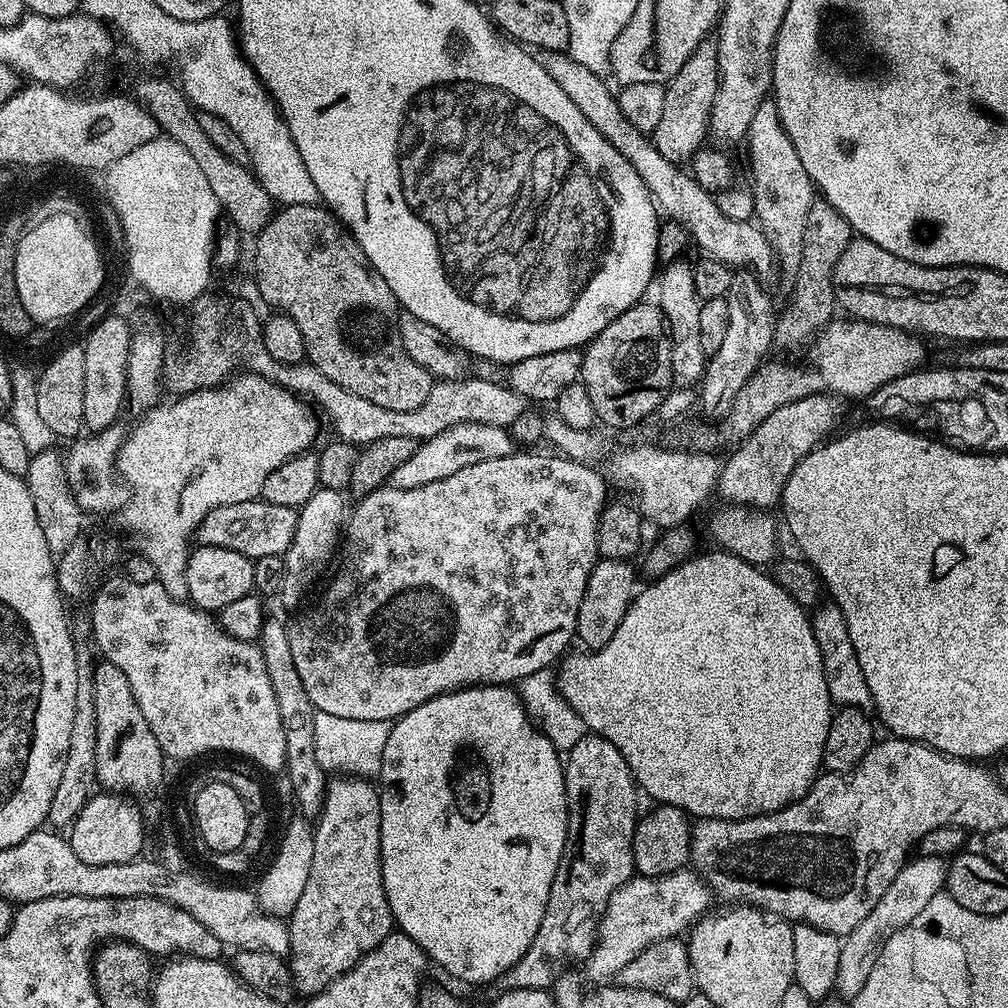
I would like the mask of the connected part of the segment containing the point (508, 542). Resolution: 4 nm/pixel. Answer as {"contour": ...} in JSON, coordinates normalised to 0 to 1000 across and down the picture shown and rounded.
{"contour":[[[516,446],[502,454],[486,454],[478,458],[470,458],[470,462],[462,462],[454,466],[454,470],[446,470],[446,474],[435,474],[435,478],[427,478],[418,484],[391,484],[382,482],[373,484],[365,492],[356,493],[353,505],[348,505],[343,516],[343,523],[339,528],[339,539],[335,544],[335,557],[337,561],[333,563],[333,568],[325,575],[325,580],[321,583],[321,588],[317,591],[317,596],[311,603],[306,603],[303,607],[298,607],[294,611],[291,619],[285,620],[286,636],[288,637],[288,649],[292,653],[292,665],[296,665],[296,673],[300,673],[300,681],[308,692],[311,703],[313,706],[331,708],[331,712],[355,712],[356,714],[384,714],[392,716],[407,704],[411,704],[417,698],[430,694],[432,690],[439,690],[442,687],[451,687],[461,681],[504,681],[507,675],[516,675],[519,671],[528,671],[531,667],[539,665],[543,659],[551,660],[557,654],[560,642],[563,638],[568,638],[571,630],[571,614],[573,613],[573,601],[577,597],[577,589],[581,589],[583,574],[587,568],[587,563],[592,558],[593,549],[591,546],[591,527],[595,525],[595,509],[599,507],[604,499],[603,484],[599,481],[599,476],[586,463],[583,458],[564,456],[559,450],[548,450],[552,452],[531,452],[531,447]]]}

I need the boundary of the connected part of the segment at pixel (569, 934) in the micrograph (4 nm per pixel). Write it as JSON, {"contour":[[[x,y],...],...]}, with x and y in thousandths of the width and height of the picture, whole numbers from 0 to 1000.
{"contour":[[[581,728],[576,734],[569,739],[559,755],[560,760],[560,779],[562,780],[562,792],[563,793],[563,830],[562,831],[562,839],[560,846],[556,852],[554,863],[550,867],[550,875],[546,879],[546,891],[542,895],[542,907],[538,911],[538,919],[534,919],[534,927],[530,931],[530,935],[526,938],[526,942],[522,942],[522,946],[518,946],[518,950],[502,965],[502,974],[504,980],[538,980],[547,981],[549,973],[564,959],[563,952],[582,953],[583,947],[587,945],[587,939],[591,938],[593,926],[595,923],[595,913],[599,909],[601,899],[605,895],[605,891],[610,887],[615,878],[626,873],[631,865],[631,856],[629,855],[629,823],[631,822],[631,814],[633,813],[633,805],[631,806],[631,786],[633,787],[633,779],[631,773],[627,771],[625,760],[621,756],[621,752],[617,752],[617,748],[613,744],[613,740],[609,740],[601,732],[590,728]]]}

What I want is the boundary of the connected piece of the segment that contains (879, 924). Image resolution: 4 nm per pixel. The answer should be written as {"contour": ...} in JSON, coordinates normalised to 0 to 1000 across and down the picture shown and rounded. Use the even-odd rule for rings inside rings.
{"contour":[[[910,848],[902,852],[900,857],[893,860],[893,865],[879,879],[879,887],[871,891],[871,899],[847,919],[841,928],[836,930],[833,938],[833,949],[831,950],[831,970],[829,971],[828,983],[834,989],[844,990],[849,988],[859,978],[859,970],[863,970],[863,965],[867,962],[867,954],[871,954],[871,946],[883,935],[887,926],[894,925],[923,895],[923,891],[934,888],[938,884],[940,875],[940,858],[939,852],[932,849],[915,849]]]}

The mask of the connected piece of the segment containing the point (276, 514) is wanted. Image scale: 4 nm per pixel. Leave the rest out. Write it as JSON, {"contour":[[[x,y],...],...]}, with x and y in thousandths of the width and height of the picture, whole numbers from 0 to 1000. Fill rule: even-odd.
{"contour":[[[255,494],[236,498],[228,502],[210,504],[204,514],[195,522],[192,536],[195,541],[207,540],[232,546],[252,557],[265,552],[281,552],[292,534],[295,505],[288,502],[269,501]]]}

